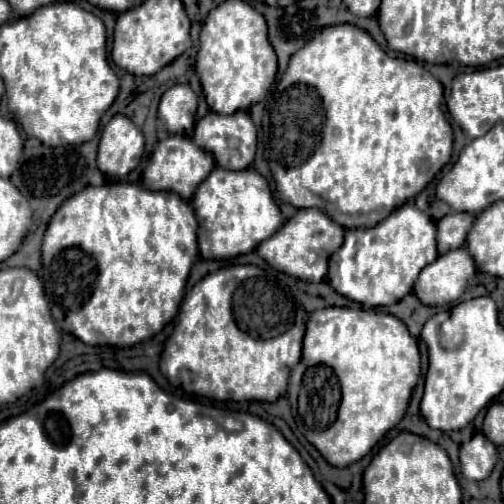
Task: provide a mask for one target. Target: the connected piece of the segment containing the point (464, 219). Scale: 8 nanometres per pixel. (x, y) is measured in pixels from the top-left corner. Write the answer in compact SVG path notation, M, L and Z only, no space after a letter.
M452 213L442 217L436 227L438 227L438 253L446 253L454 247L462 247L466 241L466 235L474 223L472 213Z

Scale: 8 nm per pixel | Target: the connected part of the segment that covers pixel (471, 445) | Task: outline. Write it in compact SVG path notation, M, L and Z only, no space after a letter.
M476 433L460 447L460 469L468 481L486 479L492 473L496 459L496 445L490 443L482 433Z

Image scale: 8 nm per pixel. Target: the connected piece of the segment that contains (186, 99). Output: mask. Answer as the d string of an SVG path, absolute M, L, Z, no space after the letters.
M174 85L162 95L158 117L170 133L184 133L194 125L196 107L198 97L190 85Z

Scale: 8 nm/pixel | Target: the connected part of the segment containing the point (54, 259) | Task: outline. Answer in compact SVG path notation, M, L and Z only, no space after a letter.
M114 183L114 185L102 185L102 187L86 187L78 195L72 195L70 199L66 199L66 203L62 203L62 207L50 219L50 225L42 241L42 263L44 263L42 279L46 283L48 299L56 301L64 313L60 327L76 335L82 343L91 346L134 347L136 343L160 333L162 327L174 321L178 315L190 267L198 257L196 229L198 229L198 221L196 221L194 209L190 207L188 201L184 201L178 193L172 193L172 191L150 191L134 183Z

